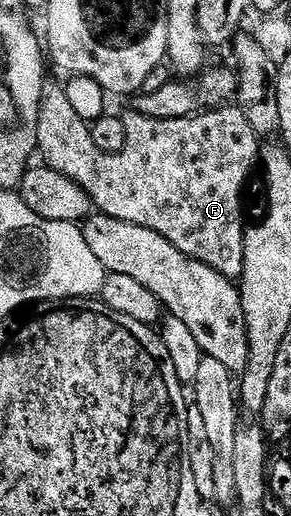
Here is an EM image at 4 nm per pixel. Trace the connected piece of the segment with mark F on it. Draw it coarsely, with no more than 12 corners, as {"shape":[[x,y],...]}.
{"shape":[[47,82],[41,162],[235,281],[260,138],[236,105],[121,118],[106,155]]}

